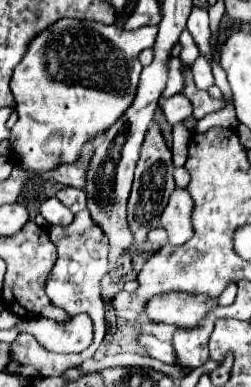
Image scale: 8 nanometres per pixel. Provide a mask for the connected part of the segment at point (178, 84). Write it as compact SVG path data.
M171 58L169 60L169 78L167 78L163 96L169 98L173 94L179 94L181 90L183 90L183 62L179 58Z

